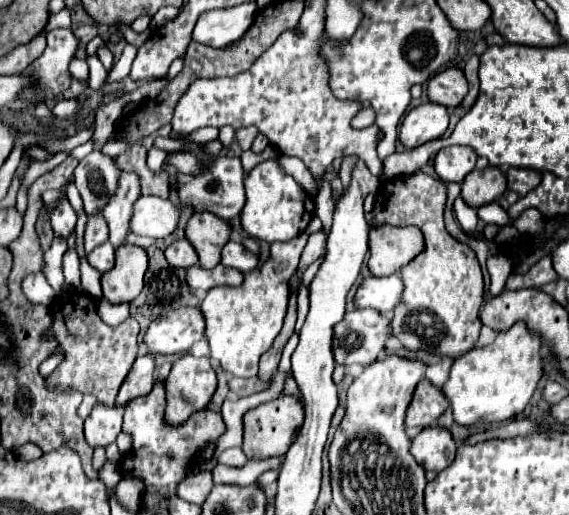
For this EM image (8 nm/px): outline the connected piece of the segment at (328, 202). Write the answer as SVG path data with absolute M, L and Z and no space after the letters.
M328 181L320 183L320 191L316 201L316 215L322 221L322 231L328 235L330 227L332 227L332 215L334 215L334 199L332 199L332 185Z

